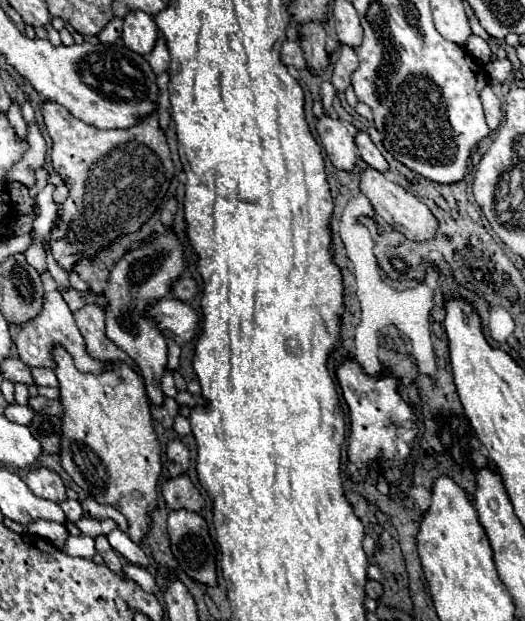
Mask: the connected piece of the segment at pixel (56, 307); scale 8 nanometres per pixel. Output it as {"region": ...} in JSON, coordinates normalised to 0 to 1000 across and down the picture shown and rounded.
{"region":[[[91,436],[80,440],[80,456],[84,456],[84,469],[88,469],[88,485],[84,485],[84,494],[80,494],[80,504],[46,520],[34,546],[30,546],[30,559],[34,559],[34,572],[38,578],[57,588],[57,591],[103,591],[103,578],[99,578],[99,556],[103,552],[114,552],[137,575],[141,575],[141,585],[152,597],[168,597],[168,601],[190,601],[206,585],[194,585],[194,581],[183,581],[175,578],[168,568],[164,568],[164,556],[160,556],[160,546],[145,527],[145,517],[141,517],[141,507],[137,501],[130,498],[126,485],[118,481],[114,469],[110,469],[110,459],[107,452],[99,449],[99,443]]]}

